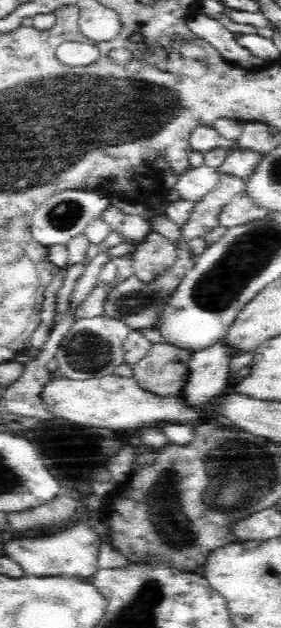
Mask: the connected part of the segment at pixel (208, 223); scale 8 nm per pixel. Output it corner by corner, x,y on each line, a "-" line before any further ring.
225,172
221,177
221,183
211,193
207,193
203,201
194,205
189,221
183,225
184,237
192,240
223,227
221,213
225,205
229,205
233,197
245,189
247,182
243,178

